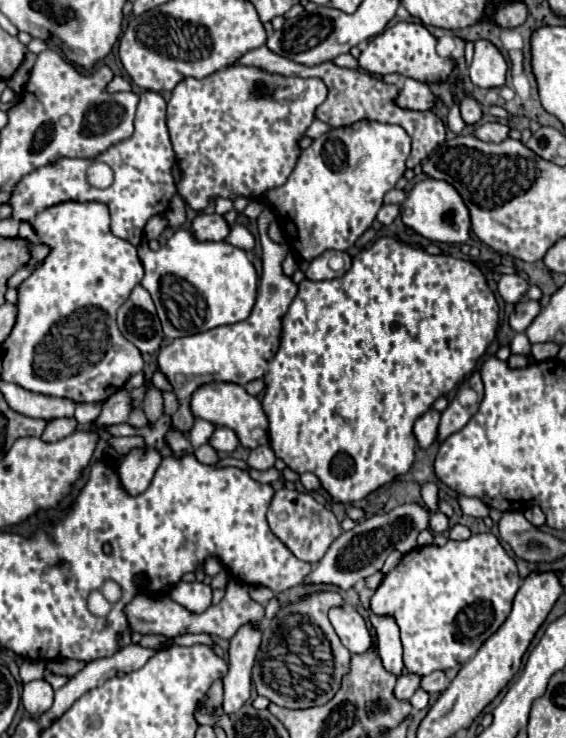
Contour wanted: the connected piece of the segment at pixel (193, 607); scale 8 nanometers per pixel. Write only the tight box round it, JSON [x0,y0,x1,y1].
[171,582,211,614]

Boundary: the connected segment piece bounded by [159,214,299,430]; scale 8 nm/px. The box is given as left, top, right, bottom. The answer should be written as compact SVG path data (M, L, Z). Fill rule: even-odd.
M263 214L257 218L257 222L259 222L259 240L263 248L263 274L259 280L257 302L253 306L251 316L237 324L219 326L207 332L177 338L159 350L159 368L169 378L173 392L177 394L181 404L175 414L175 426L181 430L189 430L193 426L189 398L195 388L207 382L233 382L245 386L251 380L259 380L265 376L269 362L273 360L273 356L281 346L281 334L283 334L281 320L289 304L297 296L299 286L281 270L281 262L285 258L285 246L275 242L263 242ZM269 286L275 286L275 292L271 292Z

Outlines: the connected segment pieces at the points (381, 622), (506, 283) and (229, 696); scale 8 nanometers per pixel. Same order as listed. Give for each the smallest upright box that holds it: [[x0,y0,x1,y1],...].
[[371,614,403,676],[497,274,529,304],[223,628,261,712]]

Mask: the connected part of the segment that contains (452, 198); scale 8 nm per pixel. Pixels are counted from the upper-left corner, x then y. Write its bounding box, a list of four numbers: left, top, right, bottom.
[401,178,471,244]

